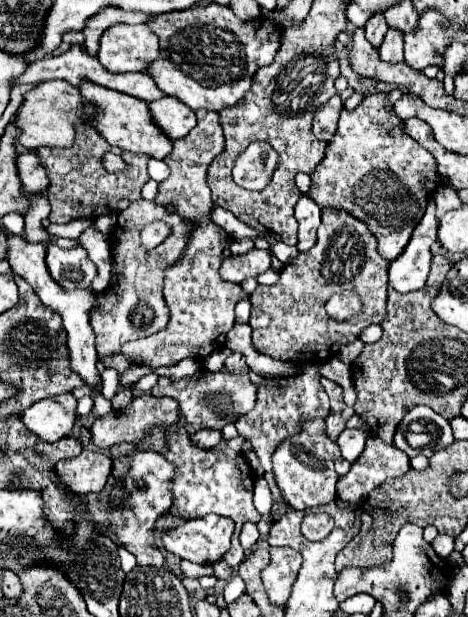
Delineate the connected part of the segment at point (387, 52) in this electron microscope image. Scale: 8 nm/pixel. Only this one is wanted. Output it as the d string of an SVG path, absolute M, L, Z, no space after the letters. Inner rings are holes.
M390 28L390 30L386 32L386 36L384 36L382 46L380 46L380 58L382 58L384 62L390 62L390 64L402 62L402 60L404 60L404 58L402 58L402 44L404 44L404 42L402 42L402 32Z

